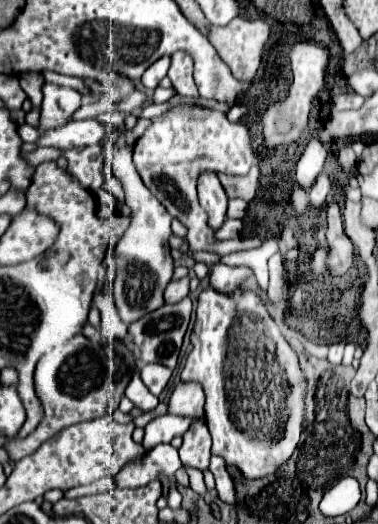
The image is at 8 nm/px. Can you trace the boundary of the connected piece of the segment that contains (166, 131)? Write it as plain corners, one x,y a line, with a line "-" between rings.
176,107
156,119
148,131
138,139
134,147
134,165
144,181
144,185
158,197
172,217
178,217
188,227
188,257
192,259
198,251
212,251
218,255
228,255
232,251
257,248
264,237
236,237
230,241
216,239
216,231
210,229
206,211
200,207
196,197
196,179
200,171
228,171
232,175
246,175
258,157
252,149
250,129
244,123
230,123
224,113
200,109
200,107

